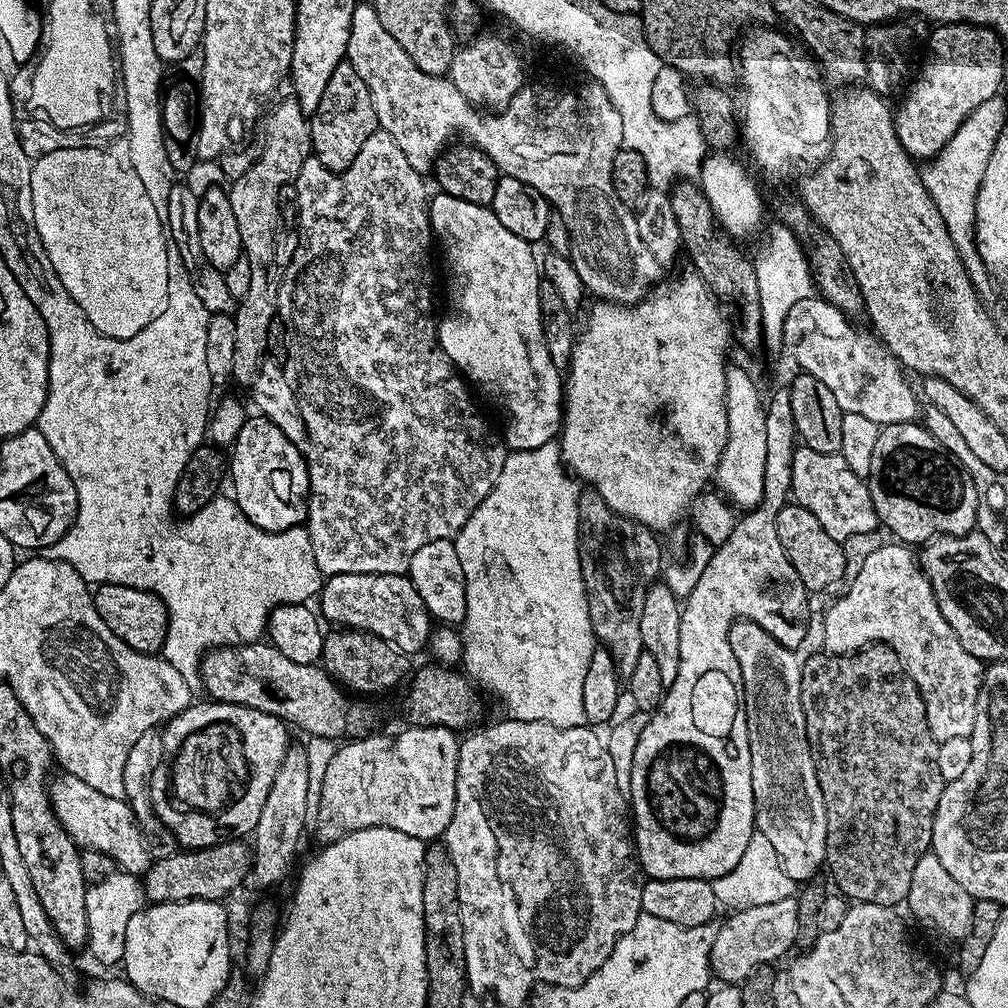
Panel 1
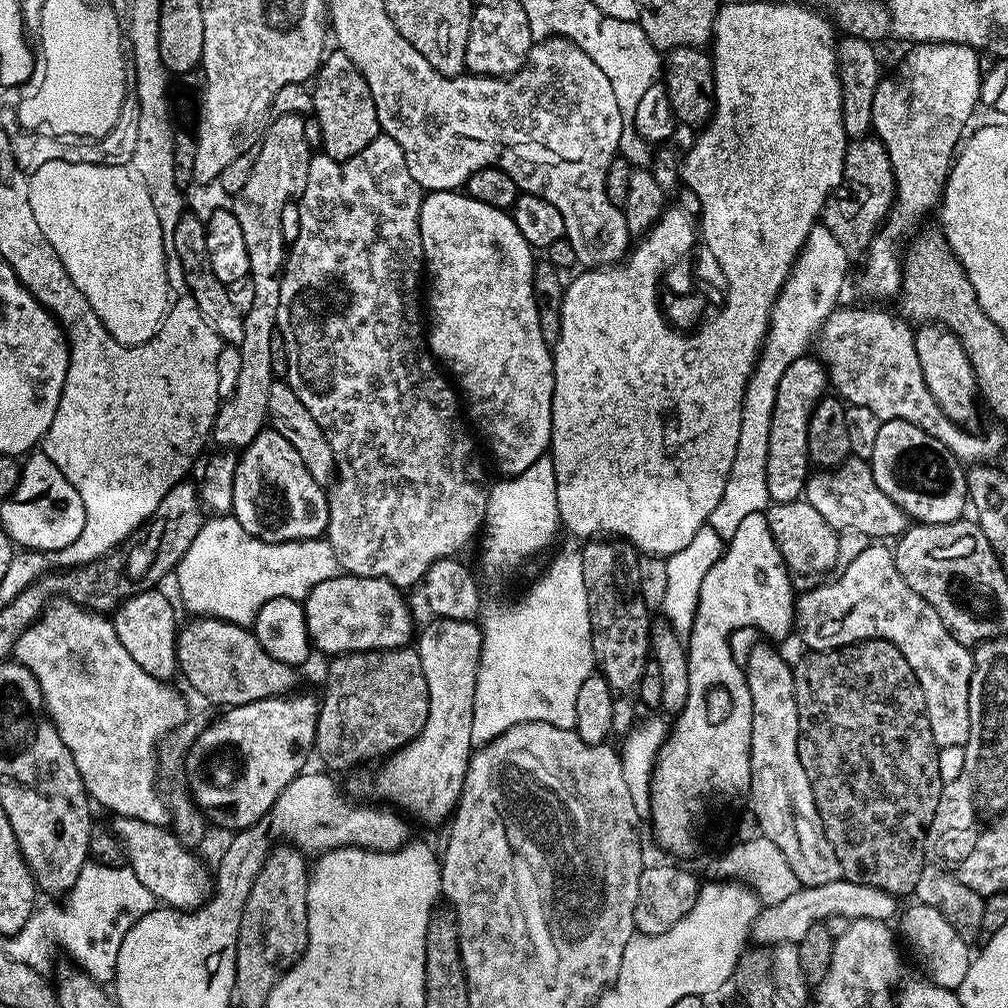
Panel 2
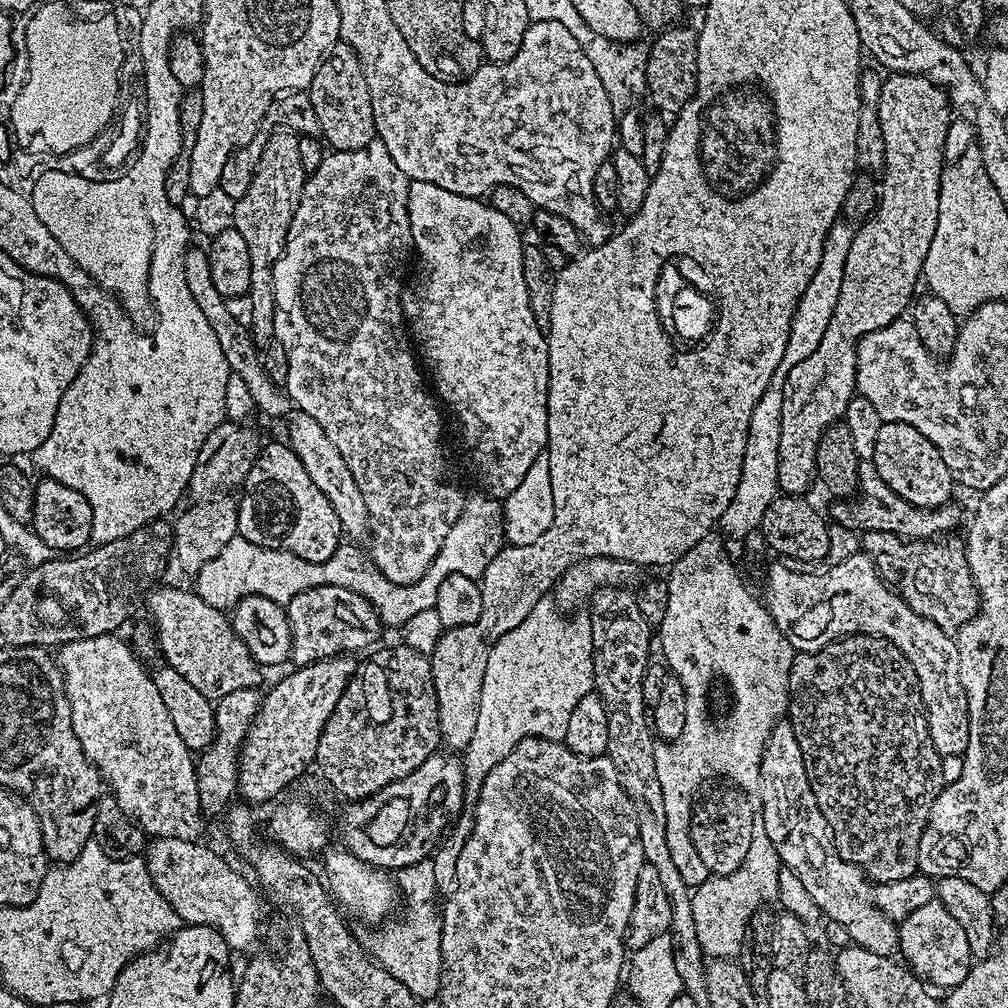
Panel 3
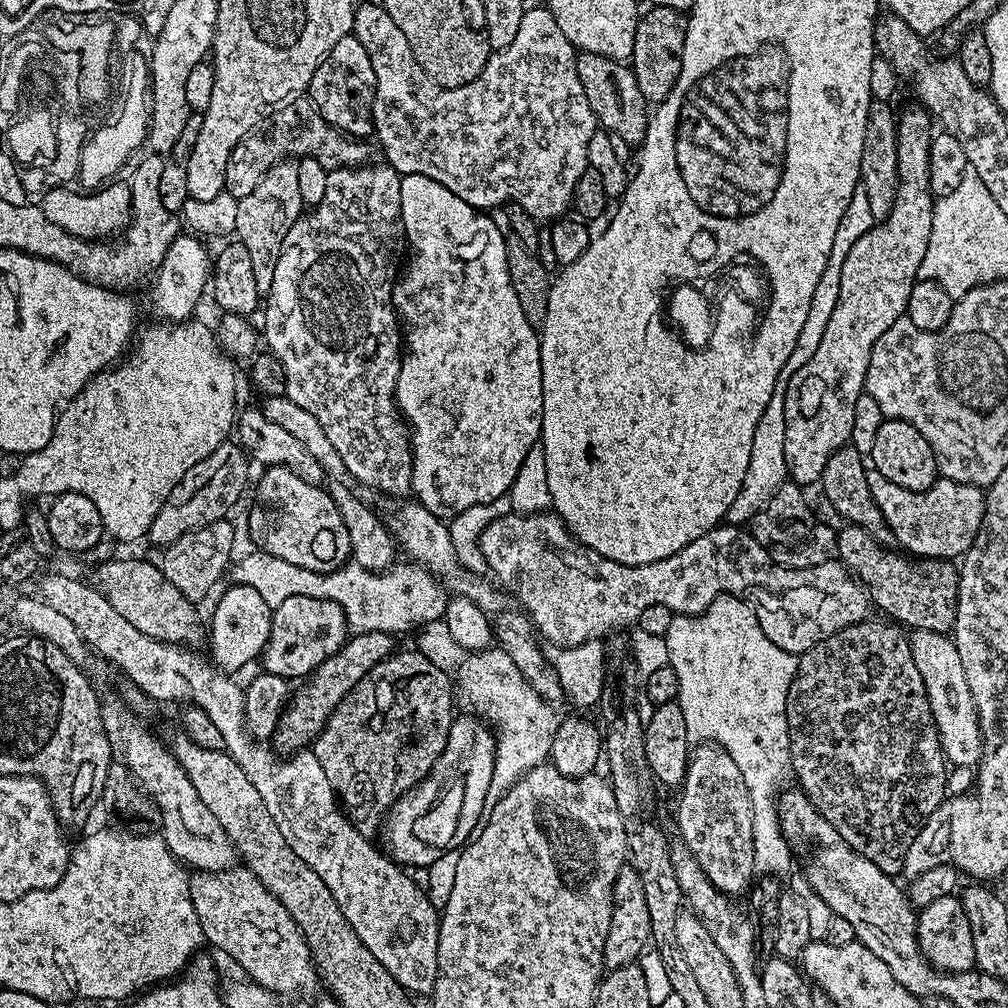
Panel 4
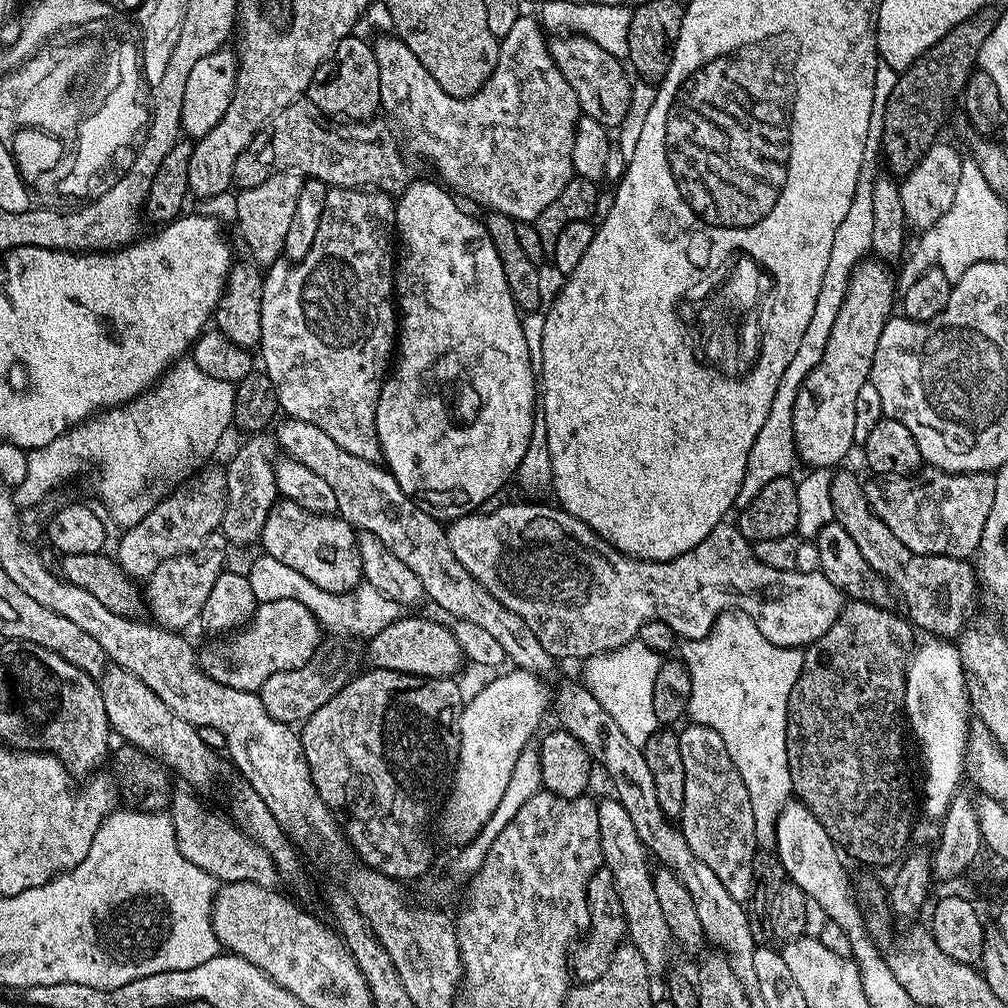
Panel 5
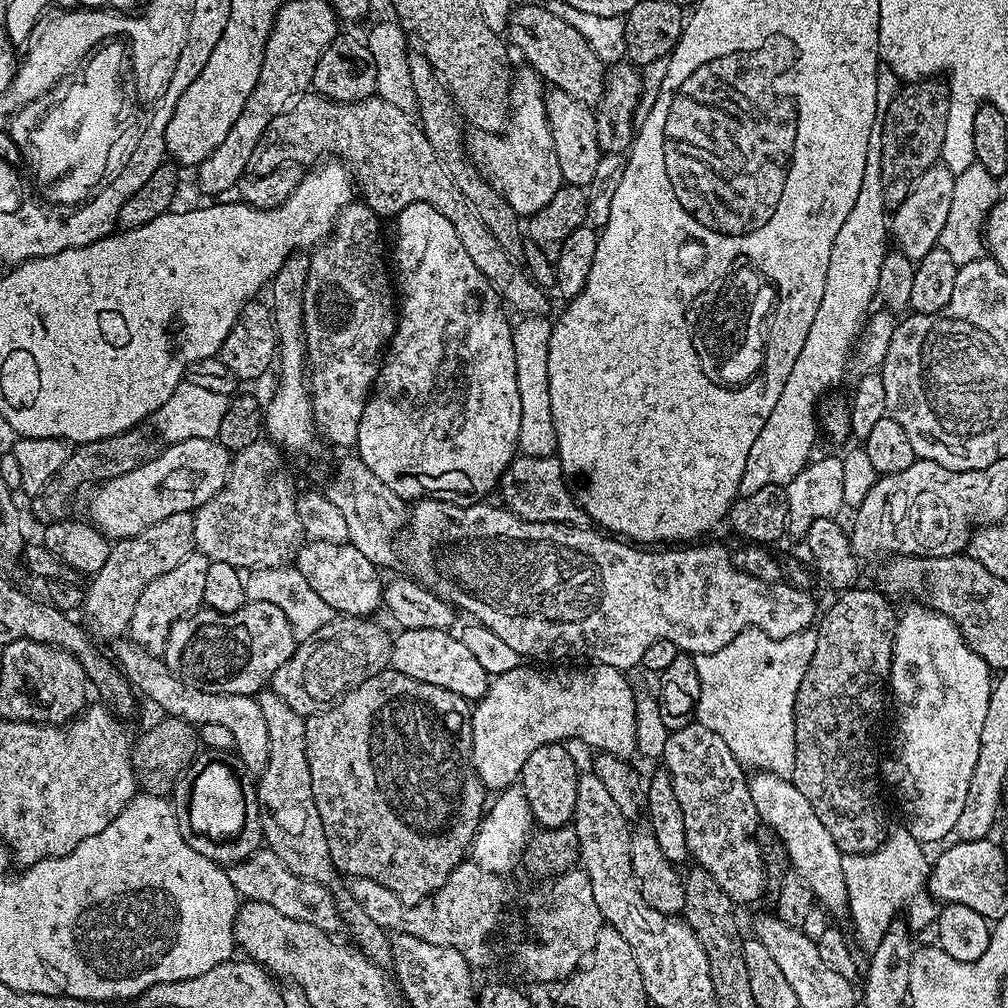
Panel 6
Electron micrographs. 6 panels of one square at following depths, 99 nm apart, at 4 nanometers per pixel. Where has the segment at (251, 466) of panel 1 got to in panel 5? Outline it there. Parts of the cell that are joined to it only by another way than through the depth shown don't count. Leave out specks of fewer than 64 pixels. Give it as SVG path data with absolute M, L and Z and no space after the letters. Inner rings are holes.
M281 499L270 510L259 543L269 556L298 570L314 586L334 593L349 592L361 583L362 562L359 558L357 533L347 520L336 514L312 512L295 500Z

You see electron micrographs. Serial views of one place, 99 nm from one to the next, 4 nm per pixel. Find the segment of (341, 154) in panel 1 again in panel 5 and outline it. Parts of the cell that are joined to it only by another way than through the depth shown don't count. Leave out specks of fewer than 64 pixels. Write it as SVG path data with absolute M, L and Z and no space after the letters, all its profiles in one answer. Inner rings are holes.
M350 34L336 43L332 55L318 66L306 96L320 107L325 115L341 121L369 121L381 111L380 71L376 50L371 43Z

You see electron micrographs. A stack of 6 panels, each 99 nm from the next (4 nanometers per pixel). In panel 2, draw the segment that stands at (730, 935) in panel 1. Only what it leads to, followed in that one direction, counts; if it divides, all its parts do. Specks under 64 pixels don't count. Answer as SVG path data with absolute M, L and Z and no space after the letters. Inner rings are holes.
M843 878L809 888L802 886L797 892L790 894L790 898L782 898L782 902L761 907L759 914L752 922L750 940L756 946L773 946L780 943L799 944L800 939L815 924L823 922L830 915L844 915L850 921L874 918L892 922L898 916L896 904L898 904L897 897L886 890L878 890L874 886L866 886Z

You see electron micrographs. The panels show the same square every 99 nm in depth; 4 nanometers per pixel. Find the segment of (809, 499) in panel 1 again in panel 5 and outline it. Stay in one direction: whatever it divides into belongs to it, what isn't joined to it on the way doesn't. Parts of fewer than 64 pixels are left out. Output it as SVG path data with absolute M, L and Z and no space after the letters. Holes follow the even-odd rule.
M928 466L915 475L880 476L876 480L864 484L864 493L882 522L886 522L902 541L902 546L923 556L953 556L959 560L975 557L982 532L986 530L986 518L990 518L990 510L994 507L996 478L993 473L944 472L941 468Z

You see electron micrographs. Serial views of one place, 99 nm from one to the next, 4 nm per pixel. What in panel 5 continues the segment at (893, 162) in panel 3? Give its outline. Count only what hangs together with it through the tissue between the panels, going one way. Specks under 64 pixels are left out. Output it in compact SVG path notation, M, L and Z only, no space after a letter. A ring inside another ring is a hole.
M865 258L852 271L852 277L846 290L846 298L842 302L842 310L838 310L838 319L834 322L834 330L830 330L830 338L826 342L826 350L822 354L818 366L814 366L805 378L802 390L797 391L796 403L792 405L793 437L796 440L796 454L799 463L809 464L812 468L835 469L839 460L848 456L848 451L856 444L854 434L855 398L864 383L870 380L874 350L878 346L878 338L882 338L882 330L889 316L893 315L892 303L898 300L898 280L888 268L889 265L880 258Z

